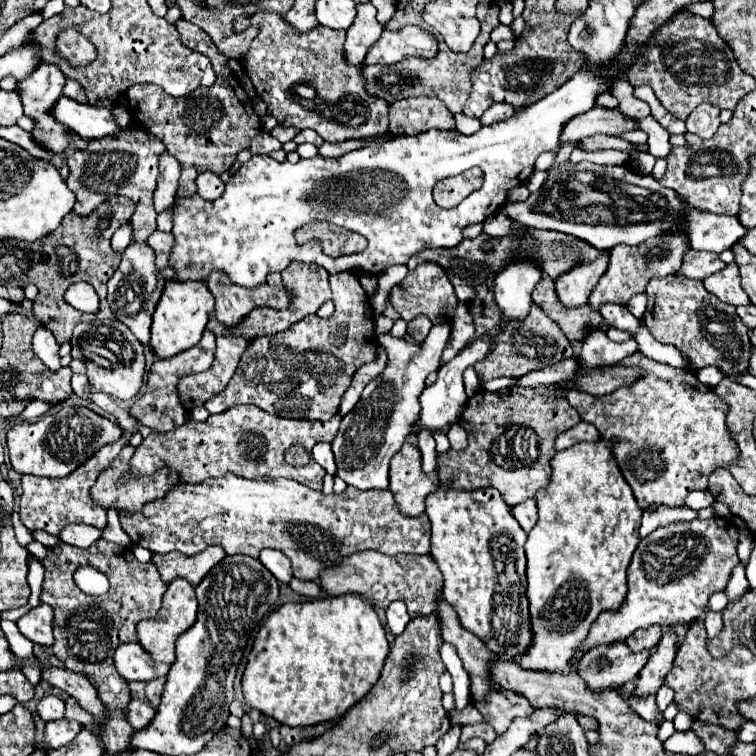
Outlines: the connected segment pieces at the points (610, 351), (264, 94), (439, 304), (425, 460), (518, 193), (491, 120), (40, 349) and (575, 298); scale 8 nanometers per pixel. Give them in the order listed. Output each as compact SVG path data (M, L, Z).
M594 330L592 334L586 336L582 342L582 350L578 354L578 364L580 368L598 368L598 366L610 366L626 356L632 354L632 342L622 342L616 344L612 342L604 330Z
M256 12L254 20L260 34L244 56L244 72L278 124L312 128L326 142L386 134L388 104L366 94L358 74L360 66L352 68L342 60L346 30L316 26L306 34L298 34L274 12Z
M434 262L418 264L416 270L408 272L408 276L390 290L388 302L394 306L398 316L404 318L406 322L416 318L418 314L424 314L424 316L430 318L432 324L452 320L452 312L454 312L454 308L458 304L458 300L454 296L454 288L452 288L448 276L446 276L446 272L440 266L436 266Z
M424 430L422 434L418 434L418 448L422 452L422 468L426 470L428 476L436 474L436 442L432 438L430 430Z
M524 184L516 186L508 192L507 200L510 202L523 202L530 196L530 191Z
M494 104L494 106L490 106L490 108L488 108L488 110L482 114L480 122L482 122L482 126L490 126L490 124L496 124L496 122L508 120L512 114L514 114L514 106Z
M38 328L34 334L34 354L44 362L44 366L52 372L58 372L62 368L60 358L58 358L58 342L56 338L52 338L52 332L48 332L46 328Z
M600 254L596 262L582 262L582 266L574 266L574 270L562 274L562 278L558 278L556 282L556 292L562 304L568 308L586 304L606 268L608 254Z

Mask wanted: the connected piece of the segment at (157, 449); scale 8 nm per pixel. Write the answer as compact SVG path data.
M242 404L232 406L226 412L214 414L204 422L188 418L182 426L170 432L150 432L146 440L136 448L132 458L134 474L152 474L162 466L170 466L180 474L182 482L196 484L198 480L220 478L222 474L238 474L244 478L290 478L312 490L322 490L322 478L326 470L318 466L312 458L306 466L296 468L284 460L284 454L290 446L302 444L306 452L312 450L318 442L332 442L336 438L342 416L336 414L326 422L310 420L288 420L268 412L262 412L258 406Z

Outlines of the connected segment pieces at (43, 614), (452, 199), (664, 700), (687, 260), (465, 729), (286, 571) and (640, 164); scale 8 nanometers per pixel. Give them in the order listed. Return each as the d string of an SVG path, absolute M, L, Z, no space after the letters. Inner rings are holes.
M40 602L26 616L22 616L16 624L18 624L18 630L28 640L32 640L34 644L52 646L52 642L54 642L54 636L52 636L52 618L54 618L52 608L48 604Z
M470 168L458 176L444 178L433 188L433 198L436 204L444 209L450 209L460 204L468 194L482 186L482 170Z
M662 686L662 688L658 690L658 694L656 694L656 706L658 706L658 712L666 710L666 708L672 704L672 696L674 696L674 692L672 692L668 686Z
M690 250L684 256L684 262L678 274L688 278L708 278L718 270L722 270L724 266L726 264L718 258L718 254L694 254L694 250Z
M480 722L480 724L468 724L468 726L462 726L462 742L470 740L470 738L482 738L486 744L492 744L494 738L496 738L496 732L490 724L486 722Z
M262 550L260 558L258 558L280 582L290 582L292 572L290 572L290 560L284 558L284 554L276 552L276 550Z
M632 152L628 162L630 162L628 166L632 166L632 168L634 168L634 172L638 172L638 174L642 174L642 176L648 176L648 174L652 174L652 168L654 168L656 158L654 158L654 156L650 156L650 154Z

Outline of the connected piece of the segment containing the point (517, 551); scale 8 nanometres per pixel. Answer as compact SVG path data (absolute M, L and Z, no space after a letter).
M438 488L434 494L426 498L426 514L432 524L430 538L430 556L436 560L442 576L444 588L442 596L450 606L454 606L460 624L474 632L492 652L504 654L506 658L514 658L526 652L530 644L530 610L526 598L526 556L524 542L526 532L510 514L510 508L502 500L500 492L494 488L482 488L474 492L464 490L442 490Z

